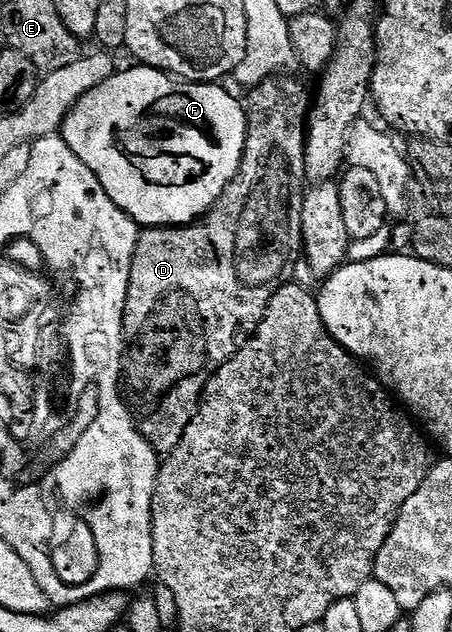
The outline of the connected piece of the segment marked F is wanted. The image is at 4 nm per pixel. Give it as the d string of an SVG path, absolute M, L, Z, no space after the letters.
M131 66L125 71L117 70L106 81L102 81L102 85L98 85L98 89L90 89L90 93L86 93L86 97L78 100L74 109L70 109L70 113L64 119L62 128L64 140L66 145L70 145L70 149L74 149L74 153L78 153L78 161L82 161L82 165L86 165L86 169L90 169L90 173L94 173L94 177L98 177L102 189L106 189L110 201L114 201L114 205L118 205L118 209L126 212L141 228L187 227L189 223L195 223L196 220L204 218L212 210L215 203L222 197L226 185L230 185L230 181L238 173L248 136L249 114L245 104L241 100L239 103L226 88L220 87L224 85L219 82L189 83L153 67Z

